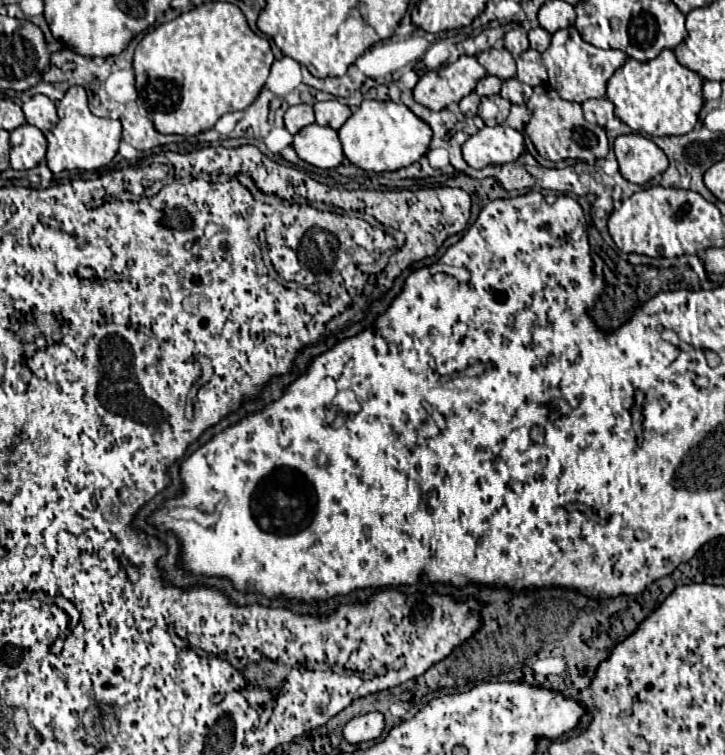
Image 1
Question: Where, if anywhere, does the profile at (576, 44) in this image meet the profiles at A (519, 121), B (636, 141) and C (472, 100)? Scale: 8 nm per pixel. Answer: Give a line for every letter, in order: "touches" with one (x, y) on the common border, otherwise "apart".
A: apart
B: apart
C: apart

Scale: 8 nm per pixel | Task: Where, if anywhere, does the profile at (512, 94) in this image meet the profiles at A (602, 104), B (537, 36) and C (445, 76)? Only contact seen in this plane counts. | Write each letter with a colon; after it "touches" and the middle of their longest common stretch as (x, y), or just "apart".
A: apart
B: apart
C: apart

